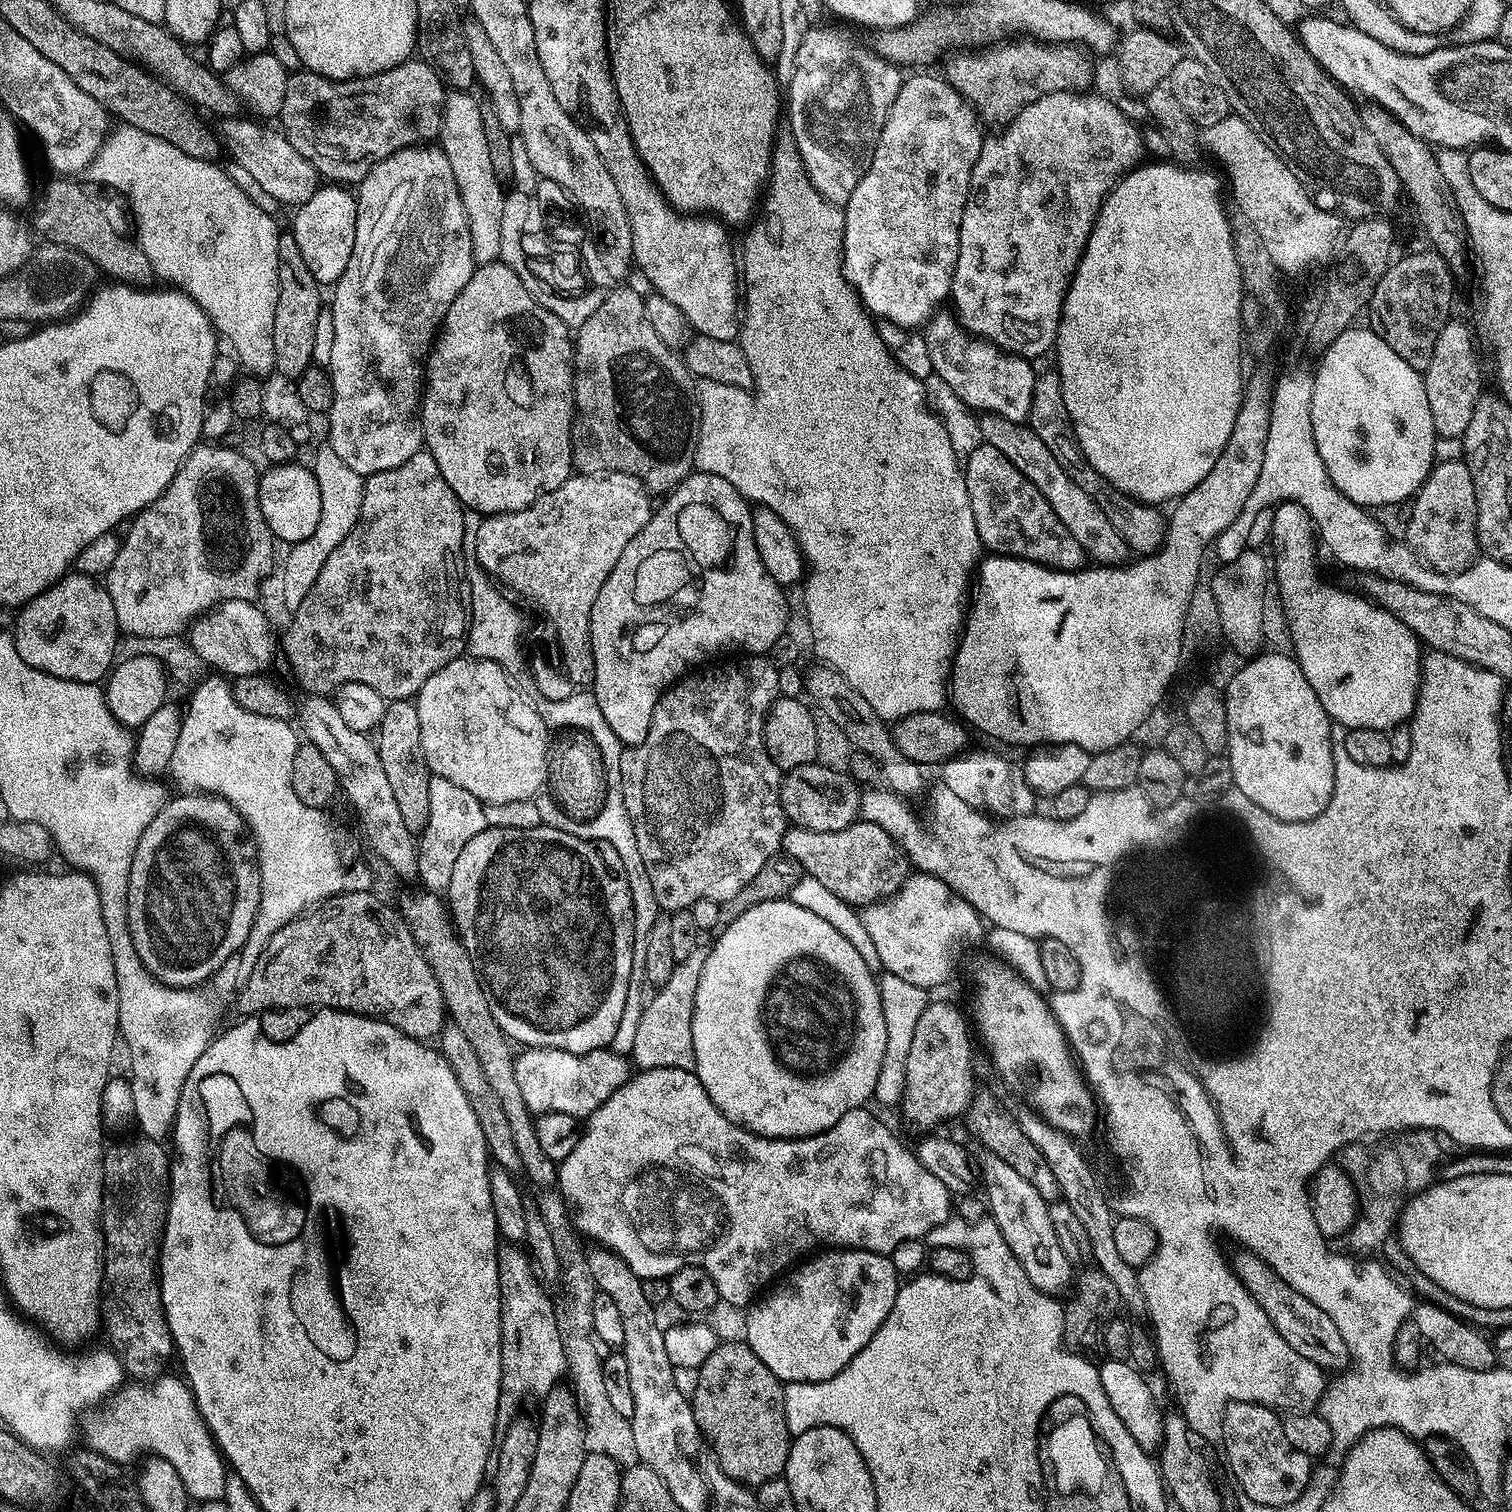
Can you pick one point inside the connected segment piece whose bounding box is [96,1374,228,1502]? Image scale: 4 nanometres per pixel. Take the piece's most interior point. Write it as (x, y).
(161, 1418)

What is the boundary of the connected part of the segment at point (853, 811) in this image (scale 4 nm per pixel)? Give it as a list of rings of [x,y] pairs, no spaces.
[[[817,762],[803,764],[783,773],[780,781],[780,805],[784,807],[785,817],[797,828],[809,828],[819,832],[842,830],[855,824],[860,816],[860,801],[862,799],[861,785],[857,784],[847,771],[830,769]]]

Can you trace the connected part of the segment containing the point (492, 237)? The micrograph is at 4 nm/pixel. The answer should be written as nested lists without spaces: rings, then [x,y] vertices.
[[[452,90],[444,98],[444,115],[440,122],[439,147],[443,148],[446,158],[450,162],[450,170],[454,170],[454,182],[460,187],[462,206],[466,210],[466,218],[470,226],[470,242],[472,243],[472,256],[477,265],[490,264],[500,260],[500,247],[502,246],[502,202],[506,192],[502,182],[494,174],[490,163],[490,154],[486,143],[486,130],[482,126],[480,113],[481,101],[472,97],[468,90]]]

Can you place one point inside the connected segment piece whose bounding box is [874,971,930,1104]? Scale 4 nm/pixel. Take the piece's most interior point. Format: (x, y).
(902, 1003)

